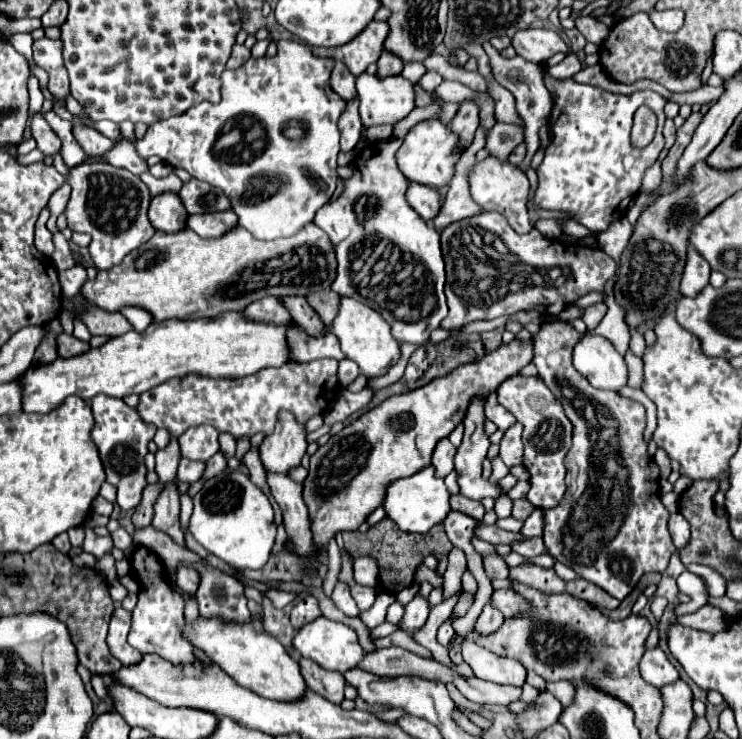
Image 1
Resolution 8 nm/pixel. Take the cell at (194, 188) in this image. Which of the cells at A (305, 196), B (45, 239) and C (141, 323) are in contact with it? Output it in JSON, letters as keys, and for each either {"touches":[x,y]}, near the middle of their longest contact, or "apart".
{"A":{"touches":[216,188]},"B":"apart","C":"apart"}

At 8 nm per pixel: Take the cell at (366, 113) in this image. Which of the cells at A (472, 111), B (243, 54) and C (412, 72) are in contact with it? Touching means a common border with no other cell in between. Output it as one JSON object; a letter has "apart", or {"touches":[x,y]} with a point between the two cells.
{"A":"apart","B":"apart","C":{"touches":[407,79]}}

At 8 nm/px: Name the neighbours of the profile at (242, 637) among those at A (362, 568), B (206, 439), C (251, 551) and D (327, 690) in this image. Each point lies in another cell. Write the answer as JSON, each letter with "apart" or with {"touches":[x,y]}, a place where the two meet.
{"A":"apart","B":"apart","C":"apart","D":{"touches":[301,672]}}

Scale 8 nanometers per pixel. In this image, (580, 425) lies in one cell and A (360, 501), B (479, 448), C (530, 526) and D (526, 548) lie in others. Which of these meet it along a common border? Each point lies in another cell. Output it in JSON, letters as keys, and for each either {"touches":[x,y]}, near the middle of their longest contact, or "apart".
{"A":{"touches":[532,349]},"B":"apart","C":{"touches":[544,523]},"D":{"touches":[544,544]}}

